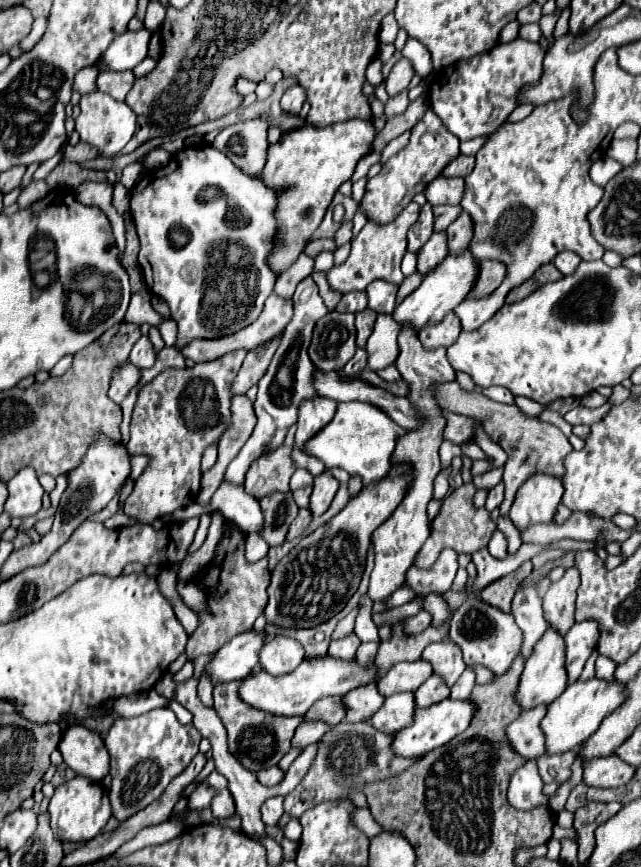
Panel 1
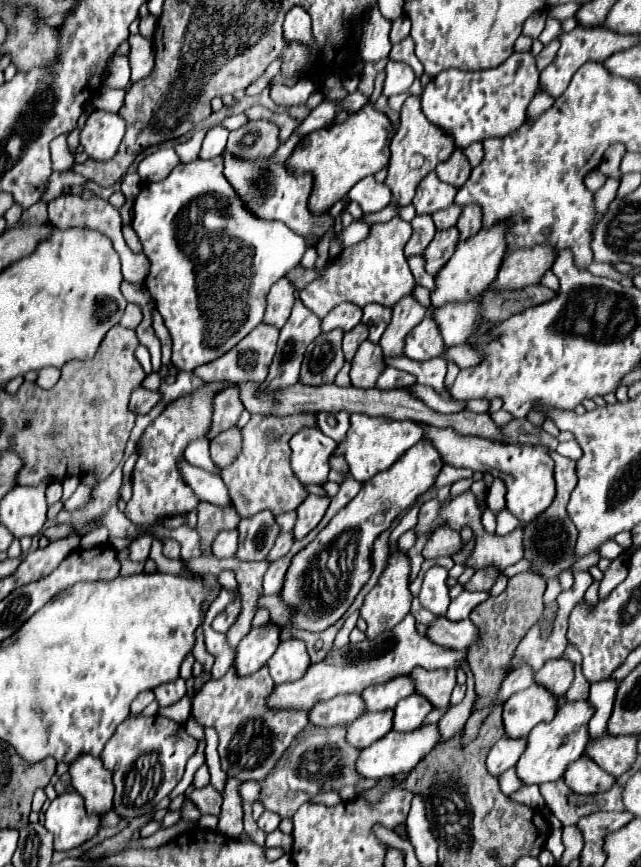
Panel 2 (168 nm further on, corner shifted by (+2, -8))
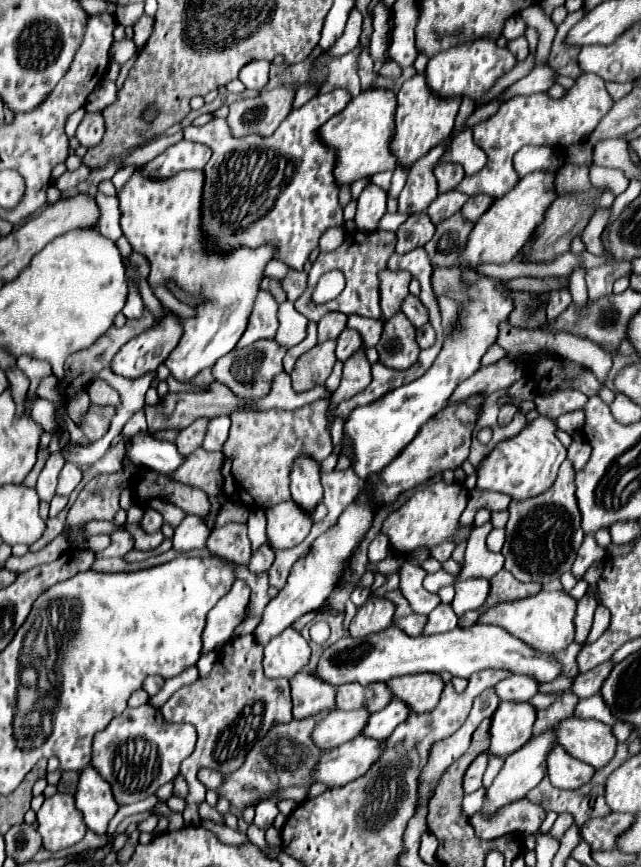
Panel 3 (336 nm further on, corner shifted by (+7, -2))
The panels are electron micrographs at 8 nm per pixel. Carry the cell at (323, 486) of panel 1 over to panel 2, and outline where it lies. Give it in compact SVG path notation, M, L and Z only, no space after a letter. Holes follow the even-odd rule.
M316 494L306 496L306 500L298 506L298 520L294 526L294 538L296 540L304 538L324 518L328 504L330 504L328 496L316 496Z

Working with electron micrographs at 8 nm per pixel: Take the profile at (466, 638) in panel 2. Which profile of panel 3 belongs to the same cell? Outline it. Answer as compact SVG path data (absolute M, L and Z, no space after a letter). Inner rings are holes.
M409 614L405 618L399 618L399 620L393 620L393 624L403 630L405 634L411 634L411 636L419 636L423 626L425 626L425 620L427 616L421 616L421 614Z

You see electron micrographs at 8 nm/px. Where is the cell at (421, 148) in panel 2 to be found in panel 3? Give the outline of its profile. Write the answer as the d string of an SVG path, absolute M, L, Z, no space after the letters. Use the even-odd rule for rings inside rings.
M415 74L407 82L403 82L397 94L397 114L395 114L397 134L393 138L393 152L397 156L397 164L409 168L415 160L419 160L433 146L445 140L445 136L449 136L449 132L453 130L459 104L461 98L449 98L449 102L433 98L433 94L429 94L429 86L425 86L425 74Z

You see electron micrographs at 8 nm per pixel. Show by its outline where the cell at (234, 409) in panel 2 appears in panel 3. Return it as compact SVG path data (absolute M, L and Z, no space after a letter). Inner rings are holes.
M199 418L177 436L175 444L177 444L177 450L181 450L181 456L189 456L193 450L197 450L201 446L201 442L205 438L207 422L209 422L207 418Z

